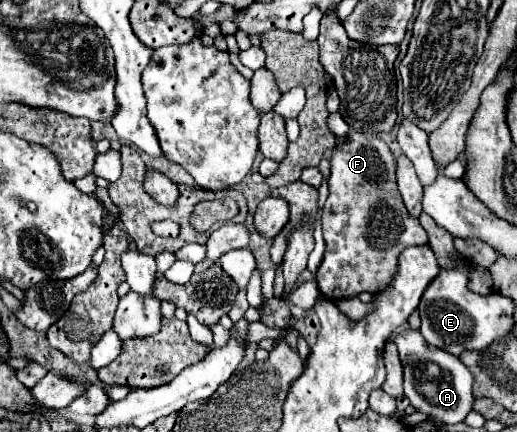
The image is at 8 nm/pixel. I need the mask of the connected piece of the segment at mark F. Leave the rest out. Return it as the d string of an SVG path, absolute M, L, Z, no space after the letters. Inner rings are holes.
M352 130L344 142L338 142L332 150L332 172L328 178L330 194L324 202L322 210L322 232L326 242L324 260L316 272L318 290L328 298L348 298L358 296L360 292L380 292L380 288L388 286L392 280L392 272L396 272L398 254L410 246L428 246L428 234L420 226L418 218L410 216L404 208L398 184L396 184L396 166L394 156L388 144L380 138L380 134L364 134Z

